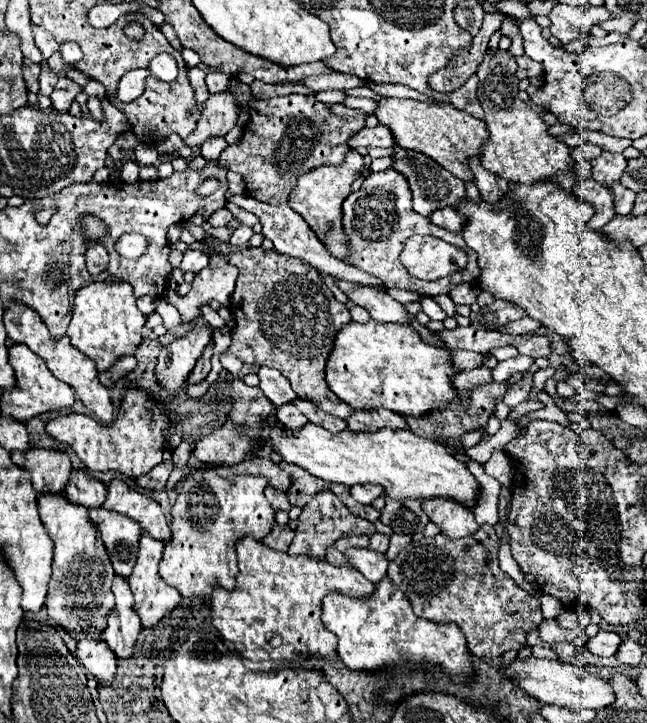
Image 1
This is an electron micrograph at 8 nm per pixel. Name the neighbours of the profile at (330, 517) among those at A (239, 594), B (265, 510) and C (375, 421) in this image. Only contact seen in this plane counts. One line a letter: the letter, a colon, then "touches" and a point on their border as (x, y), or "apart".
A: touches (306, 555)
B: apart
C: apart

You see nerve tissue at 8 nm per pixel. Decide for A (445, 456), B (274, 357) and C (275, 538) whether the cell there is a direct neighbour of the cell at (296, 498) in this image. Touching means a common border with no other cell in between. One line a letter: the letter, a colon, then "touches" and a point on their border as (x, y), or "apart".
A: touches (307, 471)
B: apart
C: apart

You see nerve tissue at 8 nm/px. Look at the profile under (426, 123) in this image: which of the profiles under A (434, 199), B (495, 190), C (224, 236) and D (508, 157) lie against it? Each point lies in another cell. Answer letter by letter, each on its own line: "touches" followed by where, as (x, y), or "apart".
A: touches (432, 159)
B: touches (469, 166)
C: apart
D: touches (488, 137)

